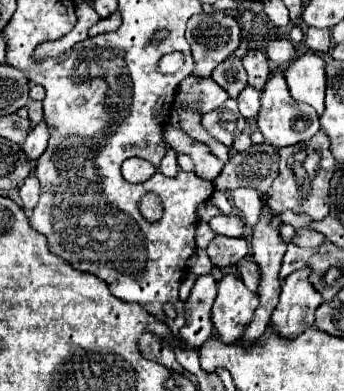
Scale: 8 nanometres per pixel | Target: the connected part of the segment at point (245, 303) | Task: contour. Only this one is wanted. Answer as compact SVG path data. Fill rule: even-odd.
M235 274L223 276L213 304L213 324L223 344L237 344L245 326L251 322L259 306L259 296L241 282Z

